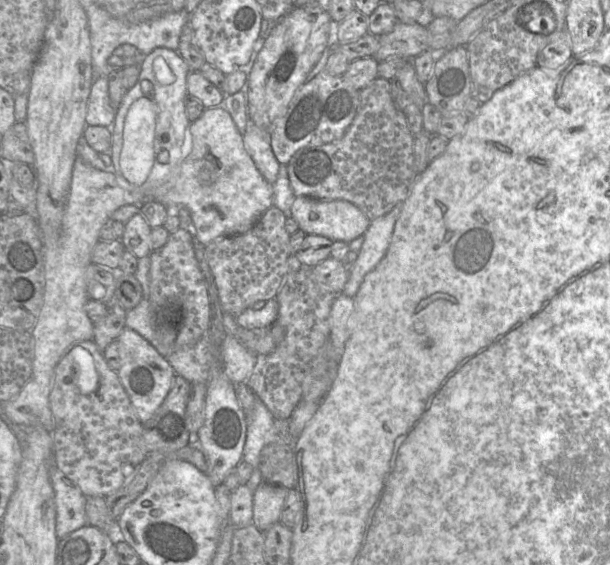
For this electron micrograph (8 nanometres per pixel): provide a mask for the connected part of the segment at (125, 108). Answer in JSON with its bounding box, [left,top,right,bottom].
[111,47,191,187]

